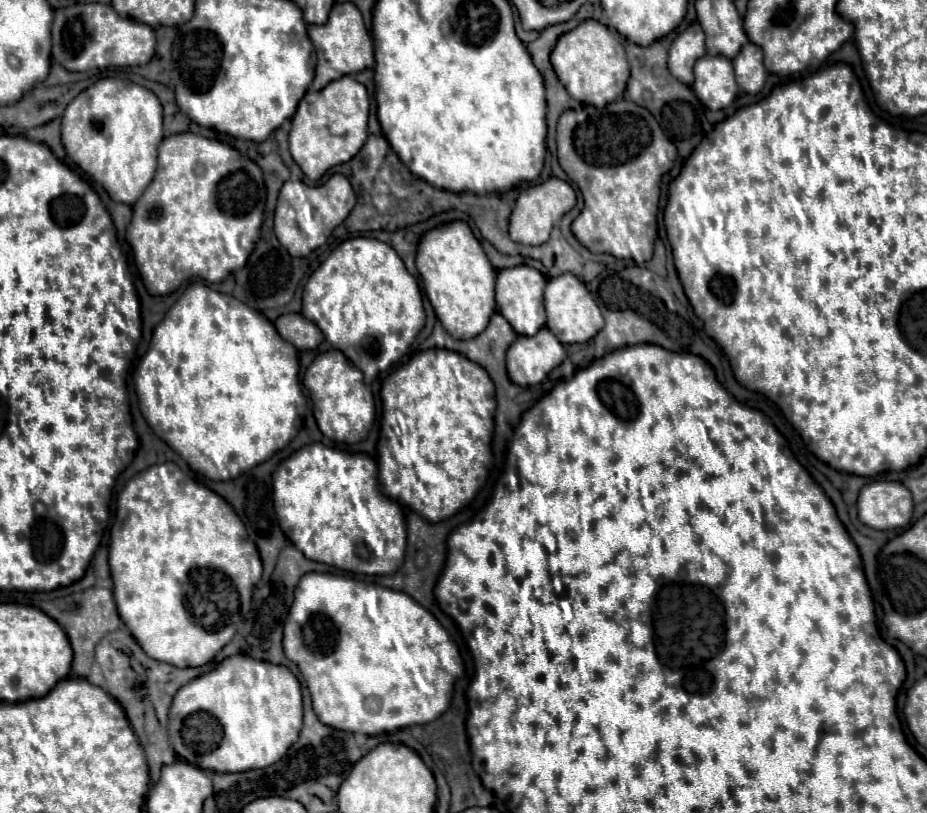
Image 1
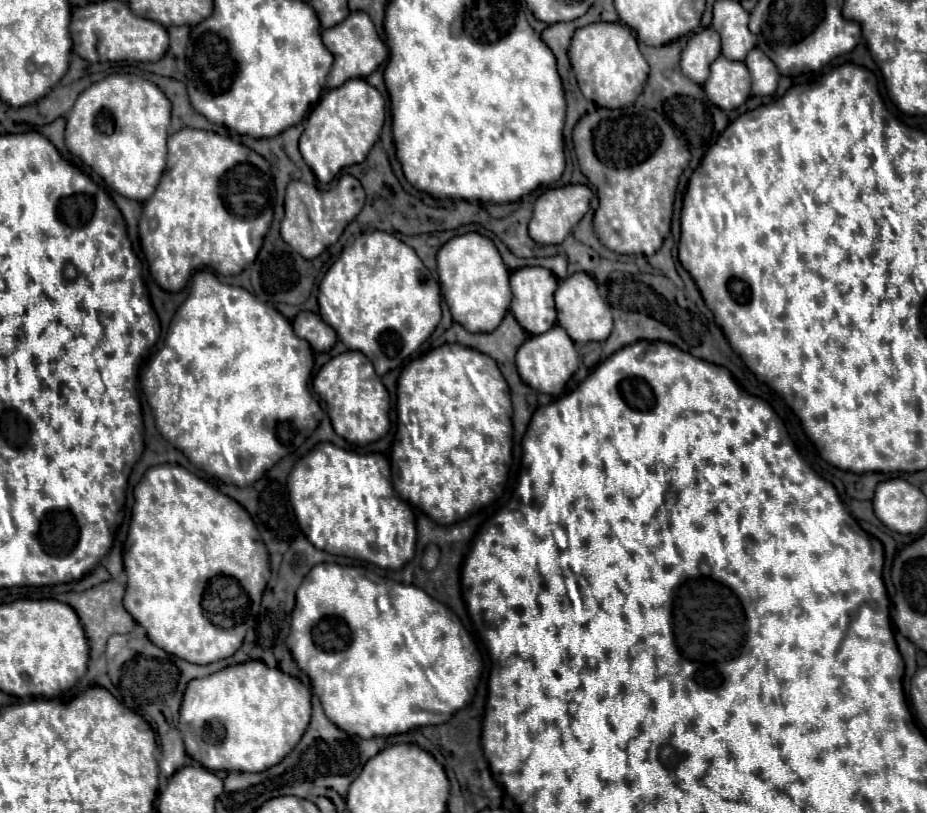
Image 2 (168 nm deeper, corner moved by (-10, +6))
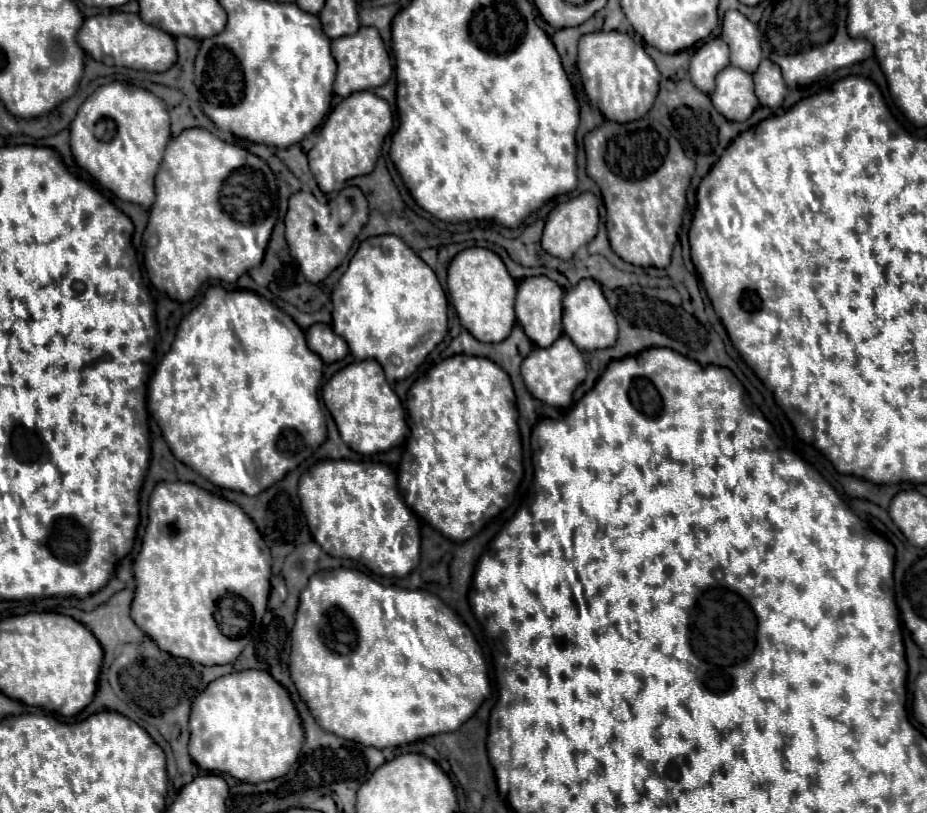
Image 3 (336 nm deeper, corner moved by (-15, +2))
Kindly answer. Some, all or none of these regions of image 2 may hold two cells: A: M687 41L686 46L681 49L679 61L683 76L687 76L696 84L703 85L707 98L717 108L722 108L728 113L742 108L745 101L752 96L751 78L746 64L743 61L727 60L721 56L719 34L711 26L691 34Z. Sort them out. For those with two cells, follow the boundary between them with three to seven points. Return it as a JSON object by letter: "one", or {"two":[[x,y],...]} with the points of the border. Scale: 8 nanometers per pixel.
{"A":{"two":[[720,56],[708,67],[708,74],[703,85]]}}

